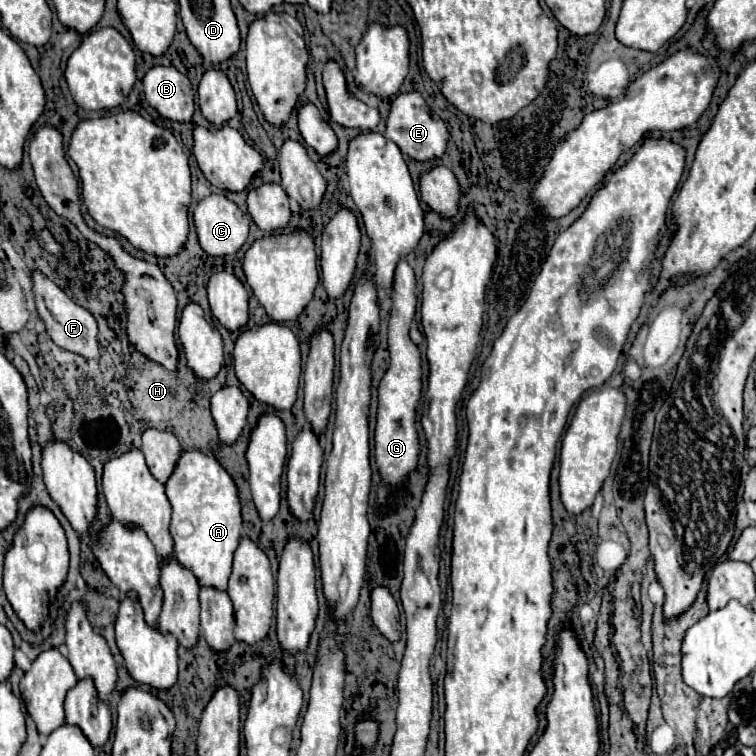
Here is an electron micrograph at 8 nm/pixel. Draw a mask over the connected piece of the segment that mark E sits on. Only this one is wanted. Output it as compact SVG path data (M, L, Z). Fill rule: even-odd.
M416 91L412 93L400 93L390 109L388 121L386 121L386 133L384 133L390 141L394 141L410 159L416 161L434 161L440 159L446 151L446 143L448 143L448 131L444 121L436 115L432 115L428 103L424 101L424 97Z

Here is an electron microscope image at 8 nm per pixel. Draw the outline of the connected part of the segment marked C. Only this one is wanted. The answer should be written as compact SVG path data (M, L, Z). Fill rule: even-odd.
M212 193L210 197L204 197L196 211L194 211L194 223L196 223L196 231L198 231L198 241L200 247L212 255L212 257L222 257L222 255L232 255L238 253L238 249L246 243L248 239L248 225L250 225L250 217L246 213L240 211L240 207L236 203L232 203L230 199L226 199L224 195L216 195Z

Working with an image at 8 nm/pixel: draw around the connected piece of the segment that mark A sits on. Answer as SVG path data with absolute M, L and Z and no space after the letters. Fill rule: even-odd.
M200 451L182 453L172 477L166 483L166 495L172 505L170 535L174 539L174 555L180 565L188 565L196 573L198 585L226 589L232 557L242 537L242 519L238 491L232 477L214 457Z

